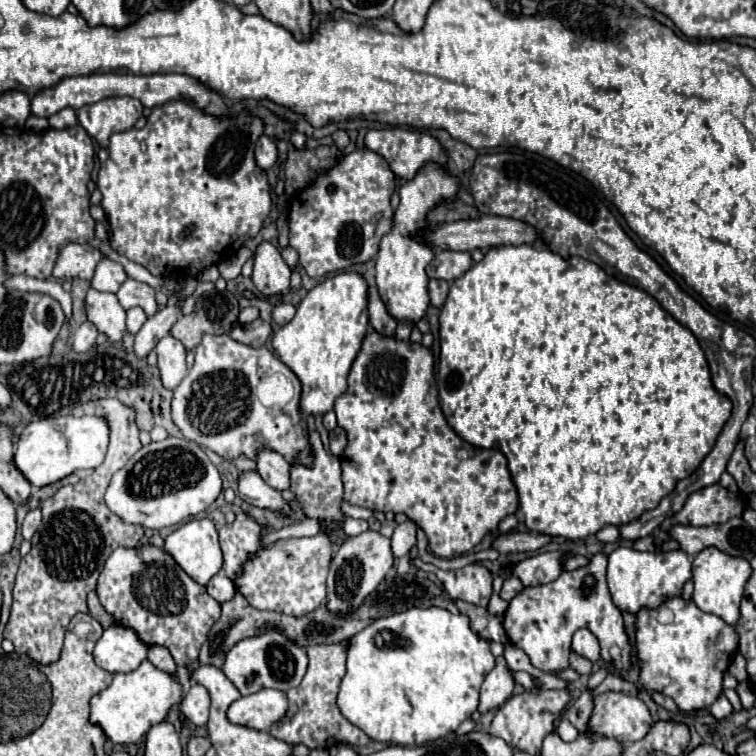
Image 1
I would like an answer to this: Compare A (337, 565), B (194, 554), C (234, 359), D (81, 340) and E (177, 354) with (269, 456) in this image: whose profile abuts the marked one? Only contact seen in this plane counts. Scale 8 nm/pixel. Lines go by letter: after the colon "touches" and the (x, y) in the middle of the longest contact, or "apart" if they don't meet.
A: apart
B: apart
C: touches (275, 451)
D: apart
E: apart

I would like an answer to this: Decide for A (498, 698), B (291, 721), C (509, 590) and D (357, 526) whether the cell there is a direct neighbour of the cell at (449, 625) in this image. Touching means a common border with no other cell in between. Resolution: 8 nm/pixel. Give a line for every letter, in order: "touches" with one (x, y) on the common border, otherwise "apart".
A: touches (483, 682)
B: touches (338, 705)
C: apart
D: apart

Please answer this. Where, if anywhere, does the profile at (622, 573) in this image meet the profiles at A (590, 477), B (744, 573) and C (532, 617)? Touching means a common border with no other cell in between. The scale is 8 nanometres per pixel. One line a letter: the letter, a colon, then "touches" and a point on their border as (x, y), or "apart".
A: apart
B: touches (691, 568)
C: touches (608, 588)

